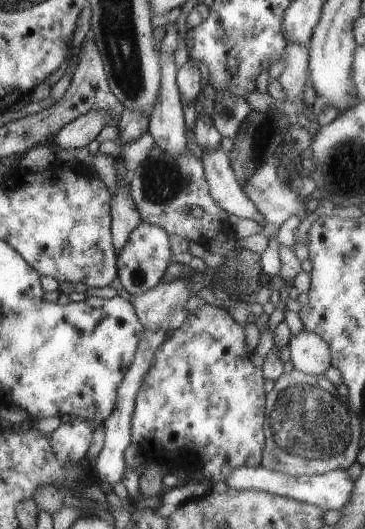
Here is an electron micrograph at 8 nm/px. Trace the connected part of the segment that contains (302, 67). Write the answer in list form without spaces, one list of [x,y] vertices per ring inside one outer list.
[[[289,42],[284,59],[285,68],[278,79],[288,91],[289,97],[286,100],[301,98],[306,85],[310,83],[309,47],[299,42]]]

